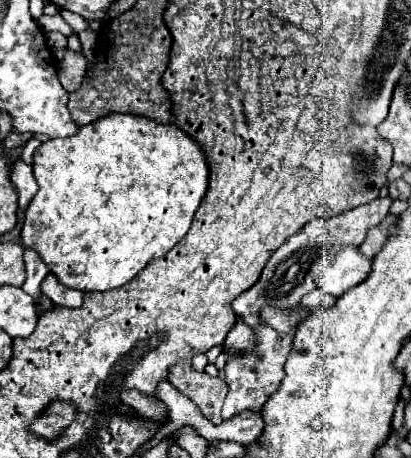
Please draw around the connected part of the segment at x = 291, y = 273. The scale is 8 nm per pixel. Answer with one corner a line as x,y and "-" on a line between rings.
375,198
369,204
361,204
357,208
351,208
349,212
337,214
333,218
319,218
313,220
309,224
303,226
301,232
297,232
295,236
291,236
283,246
279,246
273,256
269,258
267,266
263,268
261,278
257,280
255,286
251,286
247,292
243,292
243,296
239,296
233,302
233,310
245,320
247,326
255,326
259,322
259,310
265,306
275,306
275,308
289,308
299,304
299,300
311,292
317,286
317,260
333,248
339,250
343,246
359,246
365,240
365,234
369,228
381,224
381,220
389,214
389,206
391,206
391,198

